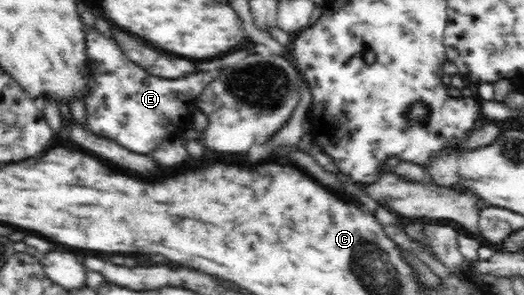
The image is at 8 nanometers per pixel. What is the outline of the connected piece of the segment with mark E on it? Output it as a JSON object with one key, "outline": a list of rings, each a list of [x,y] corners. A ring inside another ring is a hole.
{"outline":[[[87,28],[87,74],[93,88],[85,98],[86,127],[91,133],[114,141],[126,150],[147,154],[165,139],[180,137],[192,124],[195,98],[213,80],[209,72],[189,74],[183,78],[153,76],[140,68],[112,38],[95,28]]]}

